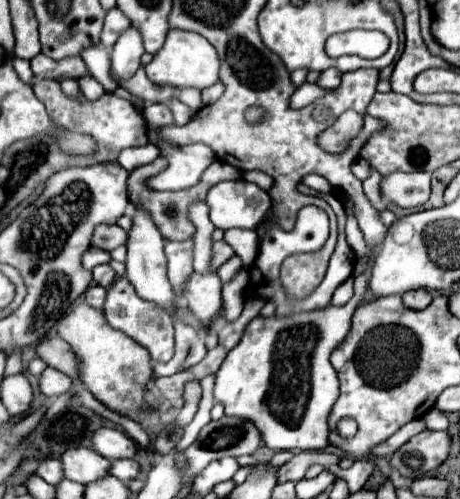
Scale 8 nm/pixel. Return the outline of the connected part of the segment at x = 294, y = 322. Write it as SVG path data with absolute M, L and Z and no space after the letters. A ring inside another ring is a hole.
M366 270L366 274L354 278L354 298L344 304L344 306L328 306L328 308L322 308L322 310L314 310L314 312L300 312L300 314L294 314L294 316L286 316L286 318L278 318L278 316L270 316L270 318L262 318L262 316L256 316L244 330L244 336L242 336L242 342L238 342L236 348L232 348L228 352L228 356L224 358L220 370L216 372L216 386L214 386L214 398L216 402L220 402L224 406L224 412L228 416L242 416L254 424L258 424L258 430L262 432L262 438L264 438L264 444L272 450L324 450L328 446L328 424L326 424L326 418L330 414L330 408L332 404L338 400L338 376L336 376L336 370L332 368L330 364L330 354L332 350L336 348L338 342L344 340L344 336L348 334L350 330L350 318L354 314L354 308L360 304L362 300L362 294L366 290L366 280L370 276L370 270Z

